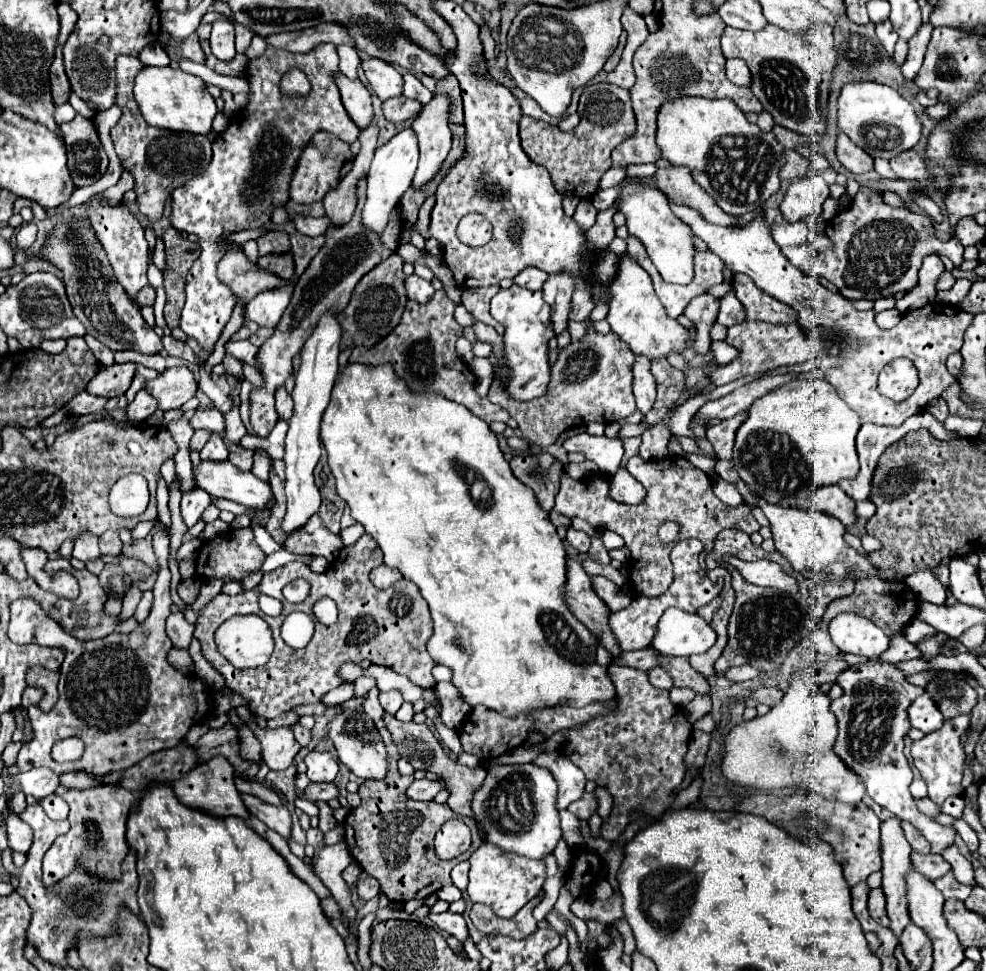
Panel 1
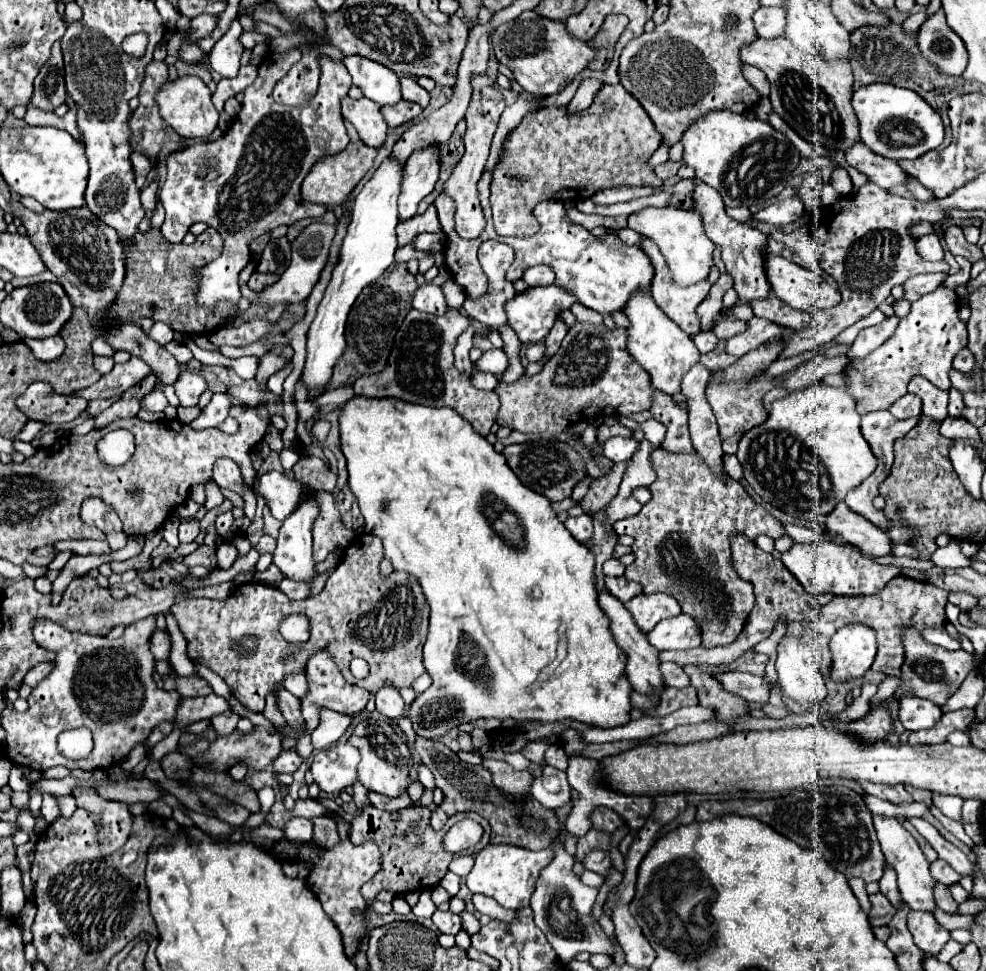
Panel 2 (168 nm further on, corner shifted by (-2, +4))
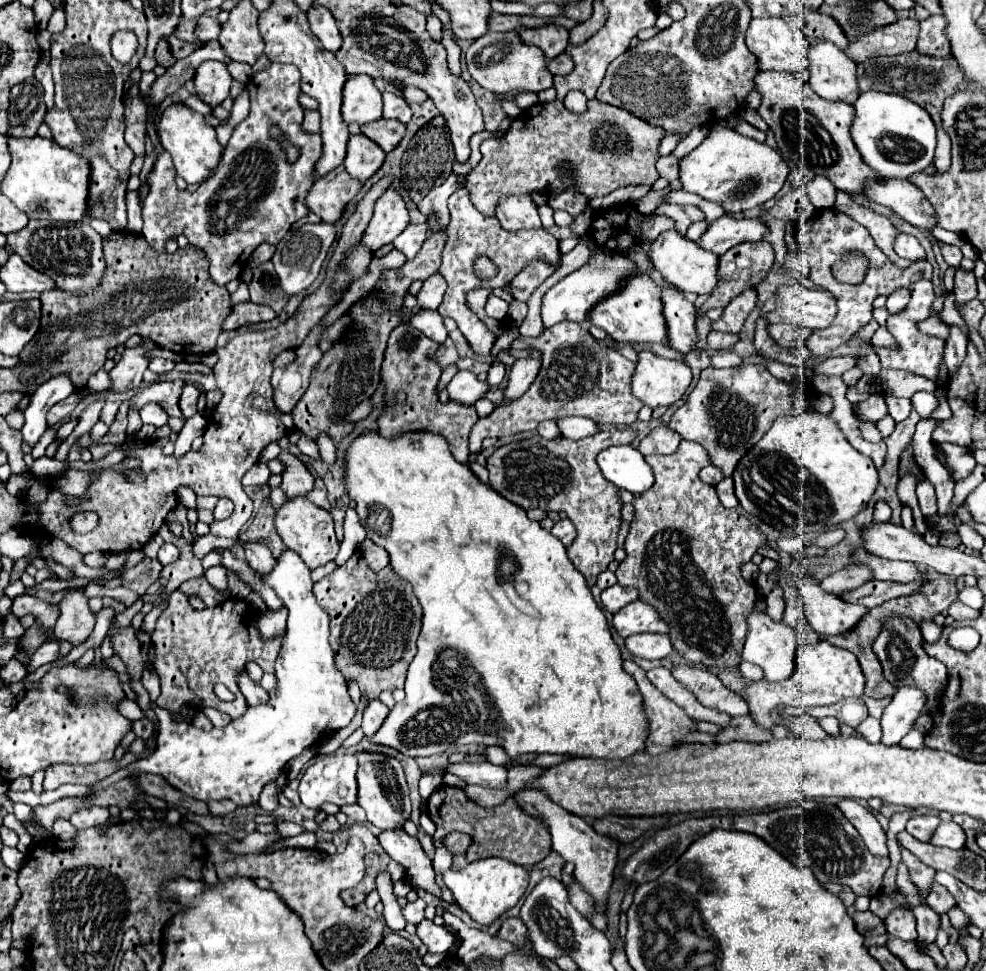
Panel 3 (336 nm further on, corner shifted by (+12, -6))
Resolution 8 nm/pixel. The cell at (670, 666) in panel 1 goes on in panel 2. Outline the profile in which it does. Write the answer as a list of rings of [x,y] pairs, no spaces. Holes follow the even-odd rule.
[[[684,666],[684,672],[690,676],[690,684],[698,690],[698,704],[712,706],[718,712],[720,722],[732,722],[736,716],[746,714],[746,702],[724,690],[724,686],[712,676],[702,672],[698,666]]]

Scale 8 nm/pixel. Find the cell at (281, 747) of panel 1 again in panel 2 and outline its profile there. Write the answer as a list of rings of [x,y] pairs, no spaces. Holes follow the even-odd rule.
[[[292,748],[292,750],[282,750],[278,754],[278,758],[276,758],[276,762],[272,764],[272,768],[274,768],[274,772],[288,772],[288,774],[292,774],[292,772],[298,770],[300,764],[302,764],[302,758]]]

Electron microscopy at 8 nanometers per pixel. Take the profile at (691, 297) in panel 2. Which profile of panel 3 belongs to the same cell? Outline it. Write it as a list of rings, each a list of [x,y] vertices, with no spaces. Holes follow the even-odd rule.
[[[672,286],[662,288],[664,316],[668,324],[670,346],[682,354],[690,354],[696,348],[696,306],[684,298],[682,292],[676,292]]]

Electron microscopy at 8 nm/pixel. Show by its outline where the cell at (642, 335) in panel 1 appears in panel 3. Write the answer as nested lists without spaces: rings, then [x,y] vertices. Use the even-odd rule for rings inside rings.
[[[640,352],[632,380],[632,394],[650,408],[672,406],[682,400],[692,382],[690,368],[680,360],[666,360],[652,352]]]

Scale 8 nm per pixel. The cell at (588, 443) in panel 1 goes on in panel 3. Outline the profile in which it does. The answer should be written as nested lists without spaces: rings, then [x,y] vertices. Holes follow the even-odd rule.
[[[610,446],[598,454],[598,466],[606,480],[632,494],[642,494],[654,484],[654,472],[632,446]]]

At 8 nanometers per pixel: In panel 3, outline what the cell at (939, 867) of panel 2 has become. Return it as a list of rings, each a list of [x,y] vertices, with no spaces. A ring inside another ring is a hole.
[[[934,882],[926,904],[928,904],[934,912],[938,912],[938,914],[946,914],[950,908],[956,906],[956,900],[950,896],[950,892],[948,892],[946,888],[942,888],[938,882]]]

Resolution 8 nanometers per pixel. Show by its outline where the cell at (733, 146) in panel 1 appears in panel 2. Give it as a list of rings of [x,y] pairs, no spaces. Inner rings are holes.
[[[710,110],[708,114],[700,116],[696,122],[688,126],[688,130],[684,130],[680,142],[684,146],[682,160],[696,170],[696,178],[704,180],[708,186],[720,192],[726,206],[752,208],[764,204],[768,198],[778,196],[788,184],[788,178],[800,160],[798,150],[790,144],[790,140],[782,132],[774,130],[768,122],[762,122],[758,118],[746,118],[730,110]]]

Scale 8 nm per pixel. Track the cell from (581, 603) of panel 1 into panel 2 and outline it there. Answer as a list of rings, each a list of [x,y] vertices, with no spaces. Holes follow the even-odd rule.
[[[598,592],[598,604],[604,610],[604,614],[610,620],[610,632],[618,644],[618,648],[626,654],[626,678],[630,680],[632,688],[636,688],[638,692],[646,694],[646,692],[654,692],[656,688],[664,686],[662,678],[660,678],[660,670],[658,670],[658,650],[650,646],[646,634],[632,622],[632,616],[628,614],[628,610],[624,608],[624,604],[620,600],[616,600],[612,594],[608,592]]]

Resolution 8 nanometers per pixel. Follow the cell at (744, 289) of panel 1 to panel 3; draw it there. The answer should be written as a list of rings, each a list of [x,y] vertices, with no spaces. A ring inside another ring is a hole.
[[[770,324],[768,332],[774,338],[774,342],[782,348],[802,348],[806,346],[812,334],[812,330],[804,326],[792,326],[792,324]]]

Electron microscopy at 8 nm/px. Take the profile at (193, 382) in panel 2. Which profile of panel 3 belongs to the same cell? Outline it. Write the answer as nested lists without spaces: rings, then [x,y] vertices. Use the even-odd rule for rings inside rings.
[[[184,384],[184,390],[182,390],[182,396],[180,396],[180,408],[182,408],[182,414],[186,418],[194,416],[198,410],[196,410],[196,402],[198,402],[198,396],[200,396],[200,390],[194,386],[194,384]]]

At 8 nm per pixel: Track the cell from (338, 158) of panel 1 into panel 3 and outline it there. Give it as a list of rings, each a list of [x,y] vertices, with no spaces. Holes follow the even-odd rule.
[[[336,168],[330,176],[318,180],[308,194],[308,208],[322,218],[322,222],[334,224],[340,220],[346,204],[360,192],[362,184],[352,180],[346,168]]]

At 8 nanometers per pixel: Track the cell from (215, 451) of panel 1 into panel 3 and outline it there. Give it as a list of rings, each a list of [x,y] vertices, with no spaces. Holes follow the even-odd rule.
[[[220,498],[218,504],[216,504],[216,508],[214,508],[214,520],[228,518],[232,514],[232,510],[234,510],[234,504],[228,498]]]

